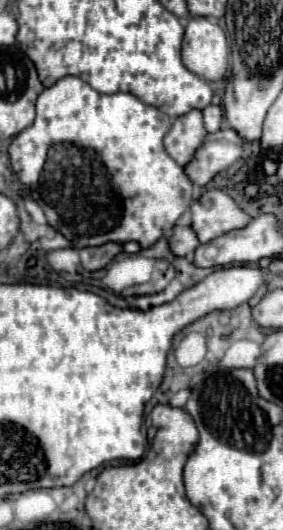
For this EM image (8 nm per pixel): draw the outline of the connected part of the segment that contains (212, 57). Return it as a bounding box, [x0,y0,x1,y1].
[183,16,229,80]

